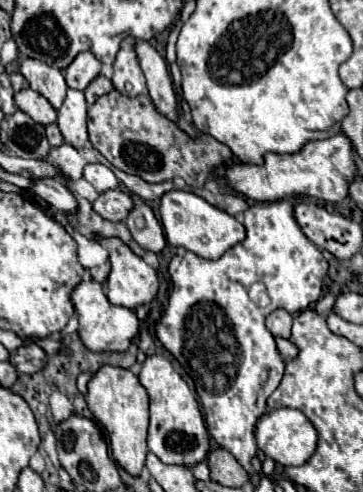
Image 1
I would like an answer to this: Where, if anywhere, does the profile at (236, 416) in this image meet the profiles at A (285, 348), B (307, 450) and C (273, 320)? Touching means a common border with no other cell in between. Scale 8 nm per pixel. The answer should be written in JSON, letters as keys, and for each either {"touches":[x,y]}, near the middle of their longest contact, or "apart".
{"A":{"touches":[278,351]},"B":{"touches":[254,431]},"C":{"touches":[271,312]}}

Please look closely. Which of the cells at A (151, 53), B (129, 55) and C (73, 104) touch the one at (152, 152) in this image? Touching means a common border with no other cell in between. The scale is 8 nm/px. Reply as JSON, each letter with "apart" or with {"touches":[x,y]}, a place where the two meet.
{"A":{"touches":[160,111]},"B":{"touches":[128,96]},"C":{"touches":[85,123]}}

